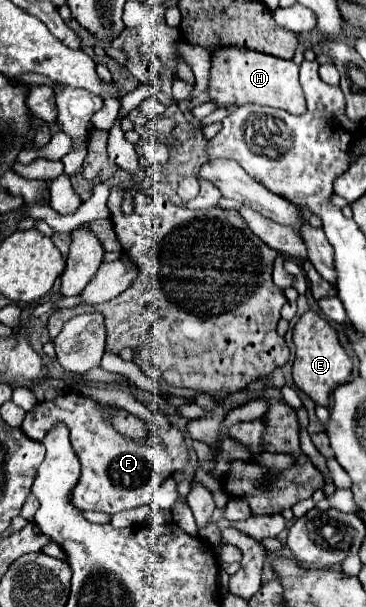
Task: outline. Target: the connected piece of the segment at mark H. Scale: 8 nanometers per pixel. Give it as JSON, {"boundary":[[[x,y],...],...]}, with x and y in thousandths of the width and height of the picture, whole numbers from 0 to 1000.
{"boundary":[[[607,77],[579,91],[568,140],[574,163],[612,176],[705,170],[825,189],[836,183],[836,166],[825,143],[814,137],[814,114],[820,110],[803,100],[754,97],[743,91],[683,84],[672,77]]]}

